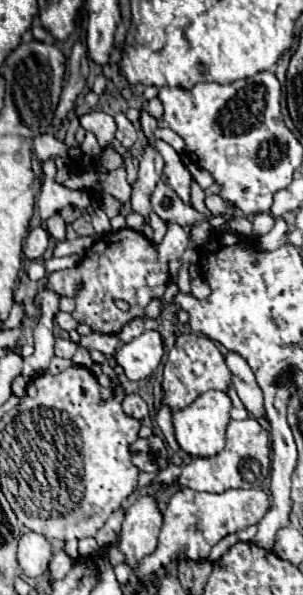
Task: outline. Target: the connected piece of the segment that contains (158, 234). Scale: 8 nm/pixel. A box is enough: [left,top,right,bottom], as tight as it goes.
[150,212,166,250]

